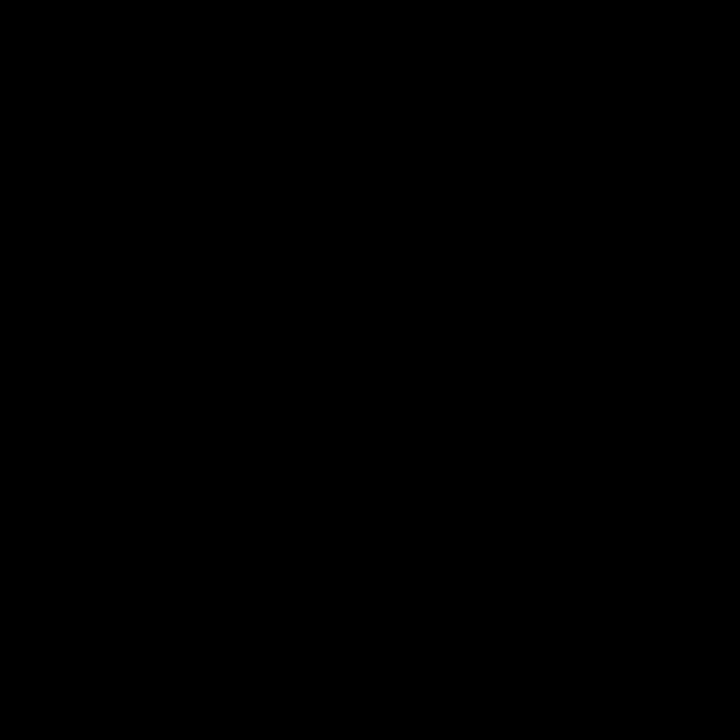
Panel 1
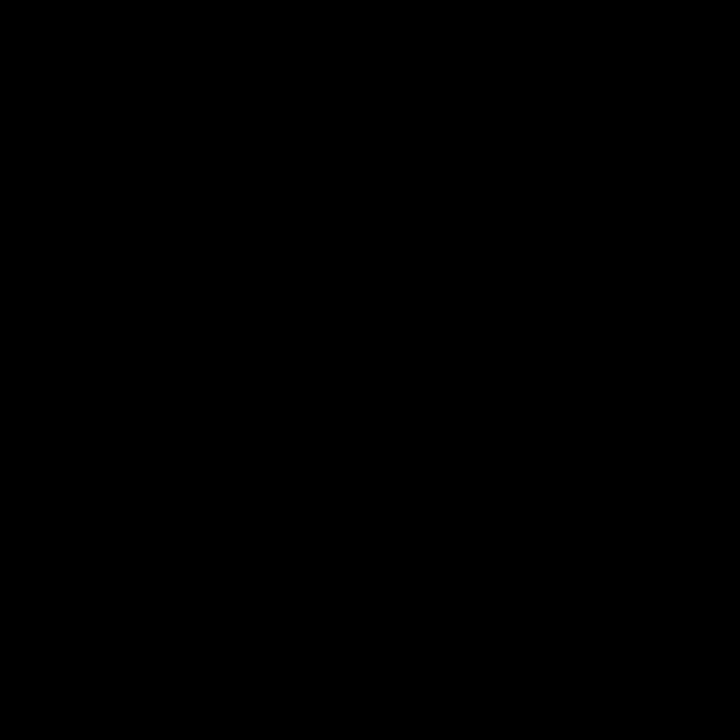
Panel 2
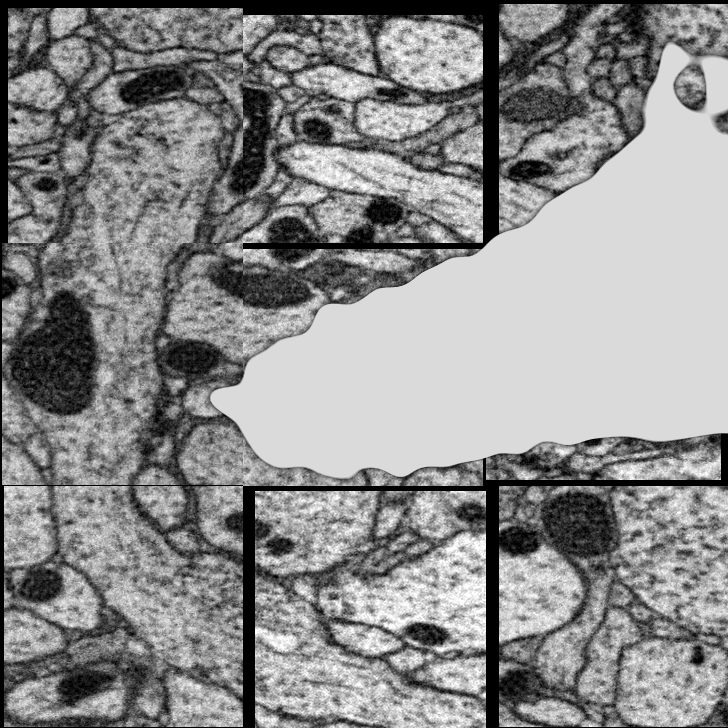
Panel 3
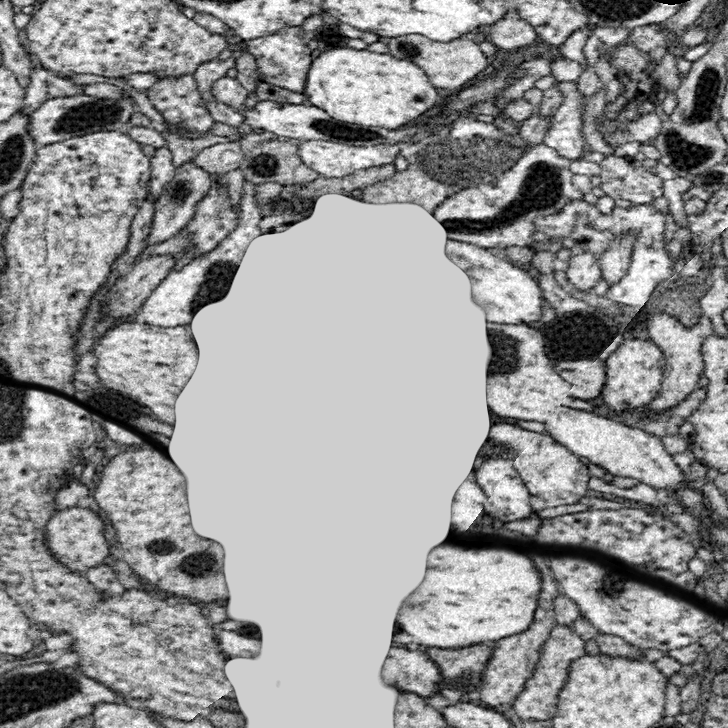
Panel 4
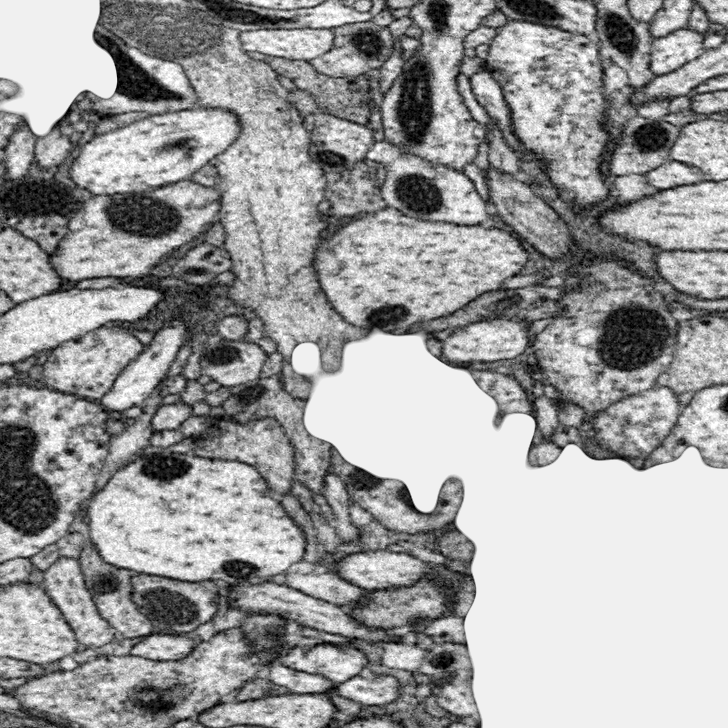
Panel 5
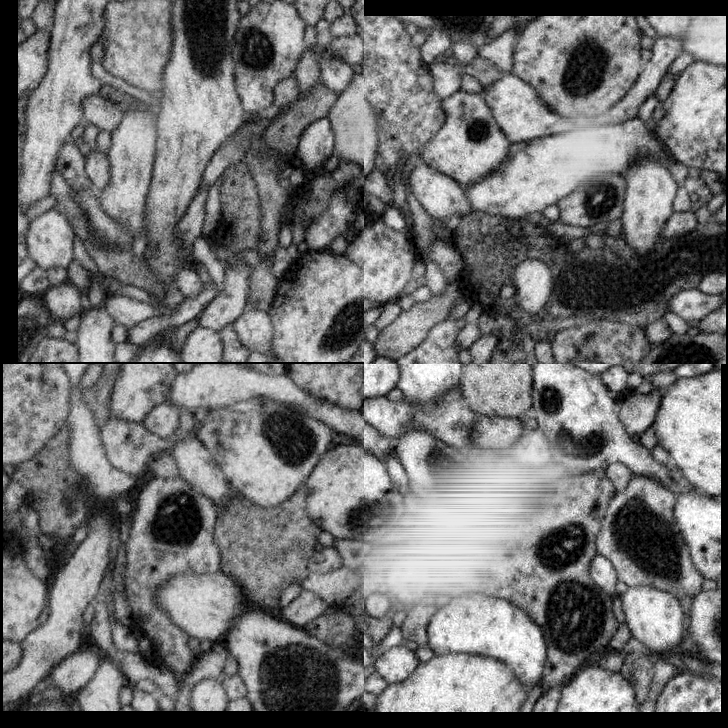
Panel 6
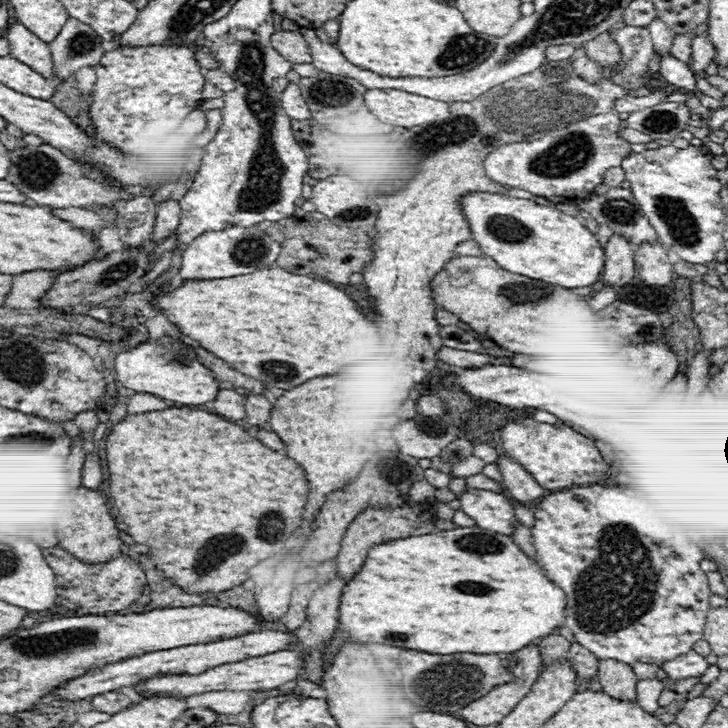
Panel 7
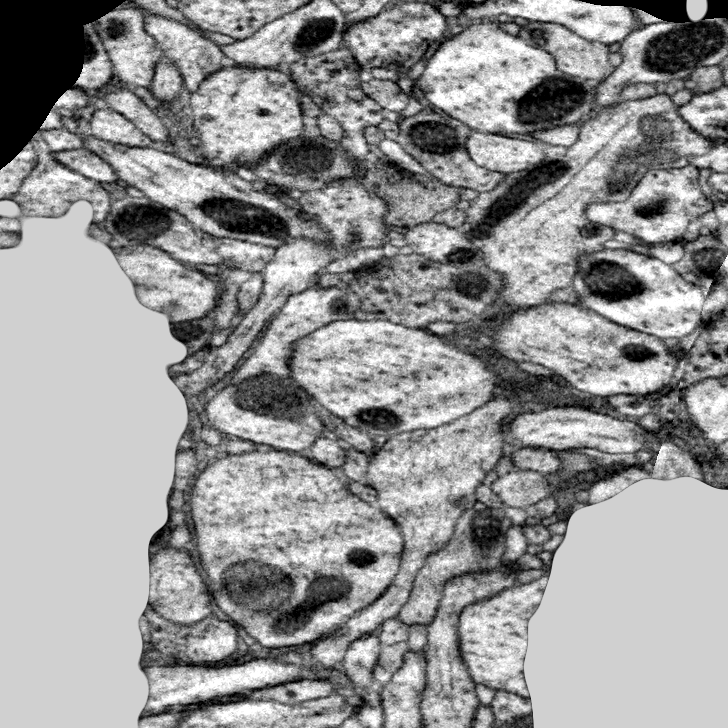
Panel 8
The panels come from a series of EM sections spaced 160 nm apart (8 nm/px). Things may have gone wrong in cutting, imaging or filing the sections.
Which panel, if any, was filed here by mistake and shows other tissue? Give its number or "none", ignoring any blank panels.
6

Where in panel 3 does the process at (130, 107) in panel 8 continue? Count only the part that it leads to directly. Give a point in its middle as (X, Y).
(71, 13)

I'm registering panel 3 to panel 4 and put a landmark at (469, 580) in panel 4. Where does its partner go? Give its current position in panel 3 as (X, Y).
(524, 587)

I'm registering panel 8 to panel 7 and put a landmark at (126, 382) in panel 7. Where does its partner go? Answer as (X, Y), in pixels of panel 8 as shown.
(221, 423)

